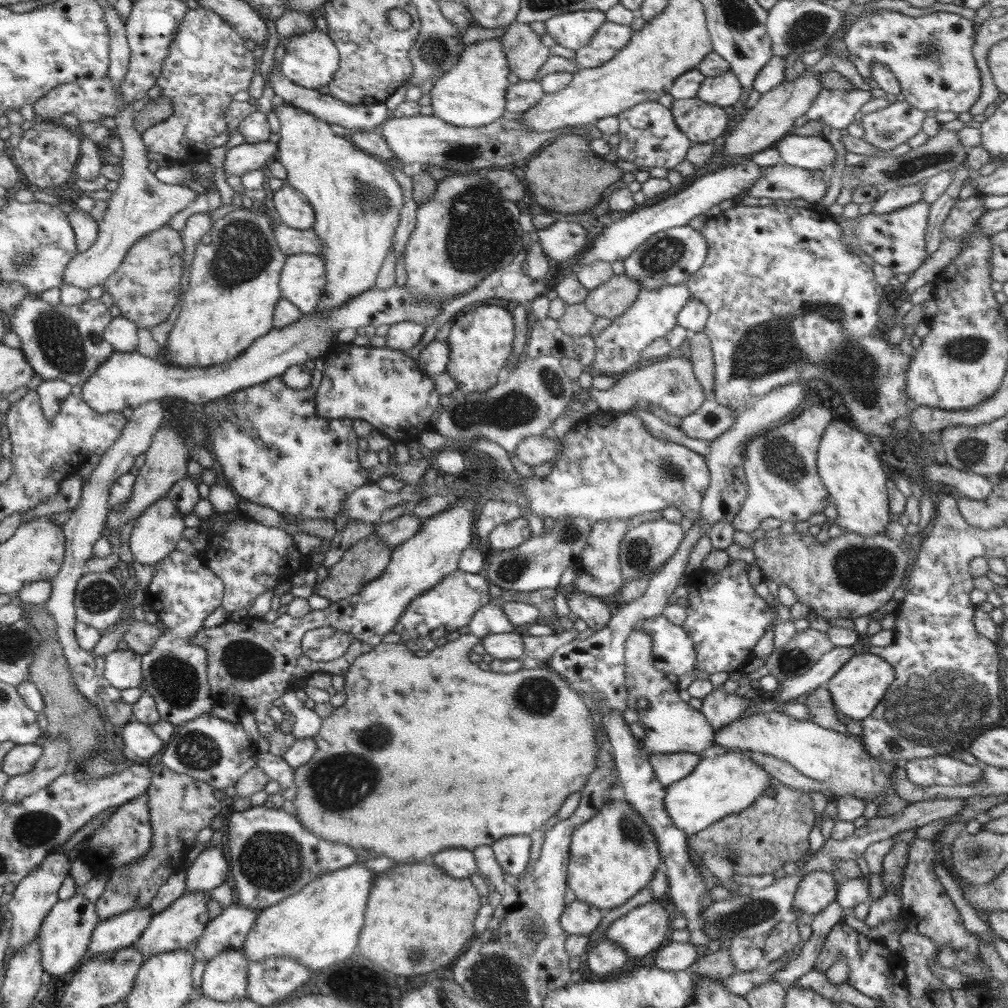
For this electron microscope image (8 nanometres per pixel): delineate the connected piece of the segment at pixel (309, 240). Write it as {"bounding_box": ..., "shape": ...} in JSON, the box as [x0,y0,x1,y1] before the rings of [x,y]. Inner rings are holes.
{"bounding_box":[273,224,322,256],"shape":[[[273,224],[274,238],[278,242],[278,248],[286,256],[308,253],[322,256],[322,242],[316,236],[316,232],[311,228],[308,230],[298,230],[290,228],[285,224]]]}

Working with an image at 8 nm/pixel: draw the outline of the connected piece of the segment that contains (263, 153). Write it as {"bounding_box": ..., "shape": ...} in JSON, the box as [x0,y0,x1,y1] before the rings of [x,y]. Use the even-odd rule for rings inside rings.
{"bounding_box":[224,141,277,176],"shape":[[[269,141],[242,143],[226,151],[224,172],[226,176],[242,176],[261,169],[274,160],[277,144]]]}

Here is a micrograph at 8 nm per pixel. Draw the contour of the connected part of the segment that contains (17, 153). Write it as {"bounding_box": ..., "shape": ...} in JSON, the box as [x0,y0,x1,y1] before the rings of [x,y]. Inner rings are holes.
{"bounding_box":[9,119,80,190],"shape":[[[36,119],[34,127],[24,133],[18,146],[9,149],[9,153],[33,188],[49,190],[74,179],[74,167],[80,158],[80,140],[79,132],[72,132],[61,123]]]}

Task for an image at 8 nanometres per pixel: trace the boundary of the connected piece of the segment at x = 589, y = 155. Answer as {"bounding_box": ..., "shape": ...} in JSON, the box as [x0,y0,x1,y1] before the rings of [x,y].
{"bounding_box":[526,136,624,214],"shape":[[[562,136],[544,146],[538,156],[528,162],[526,182],[540,206],[562,214],[574,214],[584,210],[586,206],[592,208],[594,204],[598,204],[604,190],[620,180],[624,171],[616,165],[616,160],[600,156],[590,147],[589,141],[590,136]]]}

